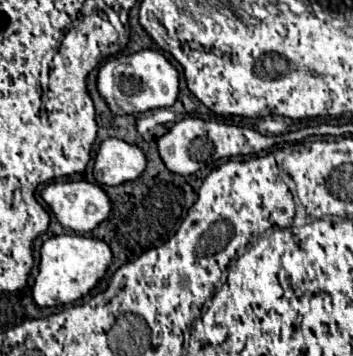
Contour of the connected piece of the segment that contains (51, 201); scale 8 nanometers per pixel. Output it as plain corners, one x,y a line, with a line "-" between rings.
58,181
50,183
42,191
42,199
52,207
56,219
62,223
62,227
72,229
76,233
92,231
98,227
108,215
112,213
112,201
106,195
106,191
98,183
88,183
88,181

